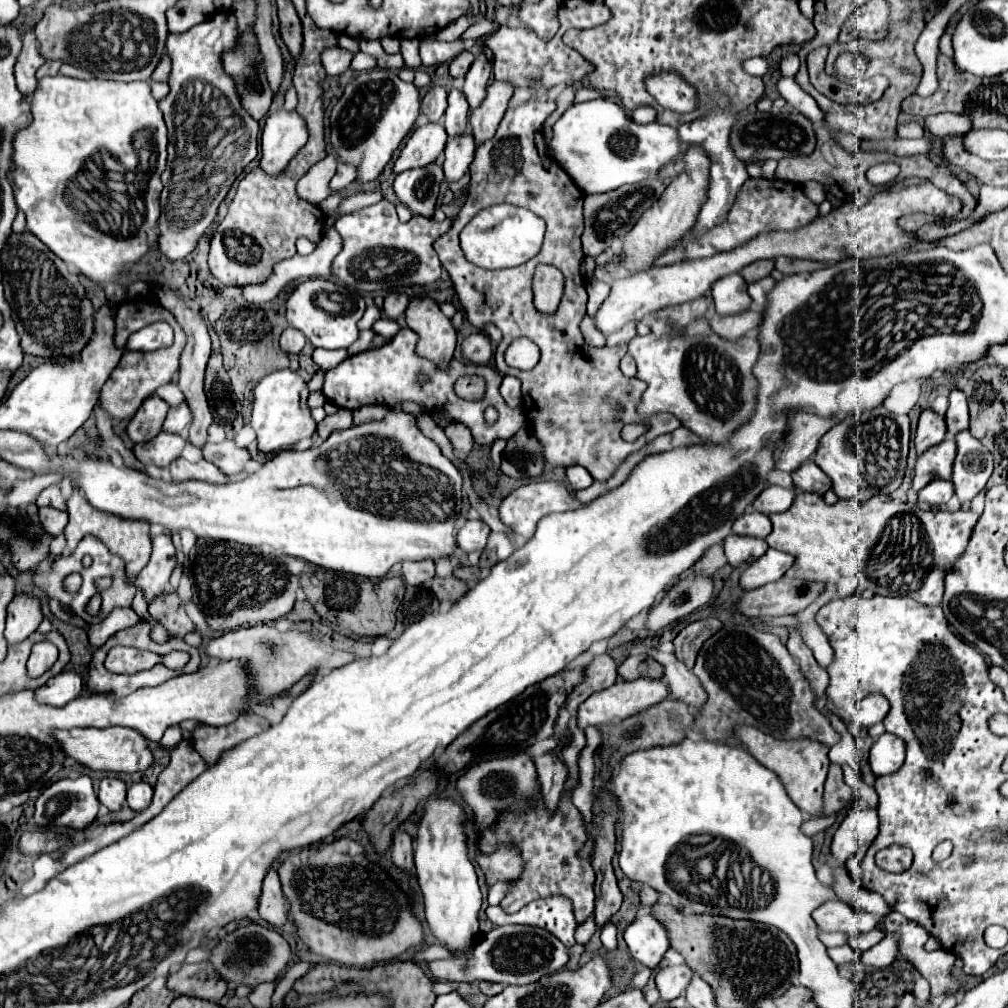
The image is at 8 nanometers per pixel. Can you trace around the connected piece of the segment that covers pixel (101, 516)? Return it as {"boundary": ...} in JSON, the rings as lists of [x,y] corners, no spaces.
{"boundary":[[[75,488],[73,496],[67,502],[67,512],[69,512],[69,524],[65,526],[65,548],[61,556],[69,556],[77,542],[83,540],[83,536],[95,536],[99,540],[103,540],[103,544],[111,550],[111,554],[117,554],[123,558],[125,562],[125,570],[127,570],[127,580],[135,580],[135,576],[145,568],[145,564],[149,562],[151,556],[151,538],[149,538],[149,524],[147,522],[135,522],[135,520],[123,520],[119,516],[107,514],[107,512],[99,512],[95,510],[87,498]]]}

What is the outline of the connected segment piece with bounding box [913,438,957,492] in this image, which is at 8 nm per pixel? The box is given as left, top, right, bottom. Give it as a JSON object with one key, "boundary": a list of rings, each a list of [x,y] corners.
{"boundary":[[[945,438],[939,446],[933,446],[923,456],[917,458],[915,466],[915,478],[913,488],[919,492],[923,486],[927,486],[935,478],[949,480],[953,472],[953,460],[957,454],[957,446],[953,438]]]}

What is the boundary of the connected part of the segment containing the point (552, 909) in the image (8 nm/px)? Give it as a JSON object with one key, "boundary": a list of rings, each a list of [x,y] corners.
{"boundary":[[[551,896],[543,900],[535,900],[527,904],[523,910],[515,914],[505,914],[501,906],[489,906],[487,918],[493,924],[527,924],[527,926],[537,926],[543,928],[555,938],[559,938],[567,948],[575,944],[575,916],[573,916],[573,906],[567,898],[563,896]]]}

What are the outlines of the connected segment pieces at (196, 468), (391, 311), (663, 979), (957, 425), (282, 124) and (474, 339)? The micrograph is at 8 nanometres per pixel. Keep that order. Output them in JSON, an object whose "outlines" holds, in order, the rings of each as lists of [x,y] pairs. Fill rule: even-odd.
{"outlines":[[[[179,456],[171,464],[171,476],[175,482],[181,482],[181,480],[203,480],[203,482],[211,482],[211,484],[227,482],[227,476],[211,462],[207,462],[207,460],[187,462],[183,456]]],[[[387,294],[385,296],[385,306],[383,306],[383,312],[385,312],[385,316],[389,318],[389,320],[397,320],[399,316],[403,316],[403,312],[405,312],[405,308],[407,308],[407,302],[409,302],[409,298],[407,298],[407,294]]],[[[681,964],[681,966],[661,968],[655,976],[655,982],[657,982],[661,998],[663,1000],[673,1000],[673,998],[677,998],[685,992],[691,978],[693,978],[693,970],[687,964]]],[[[953,390],[949,396],[949,410],[945,414],[947,422],[947,434],[957,436],[959,432],[969,428],[969,410],[967,410],[967,398],[961,390]]],[[[281,108],[269,114],[261,134],[261,170],[265,174],[283,172],[305,142],[307,128],[295,110],[287,112]]],[[[475,332],[467,336],[461,348],[463,348],[463,356],[475,364],[487,364],[489,358],[493,356],[493,346],[485,332]]]]}

